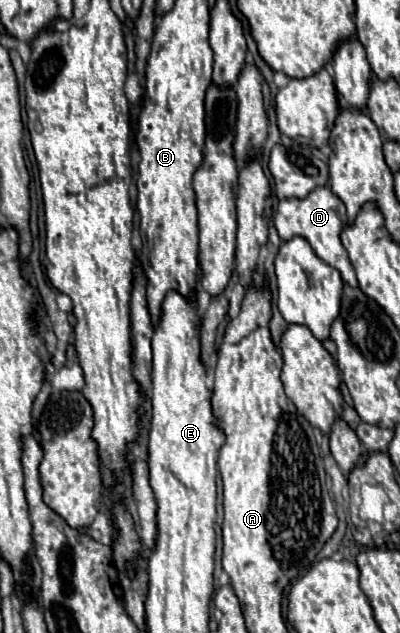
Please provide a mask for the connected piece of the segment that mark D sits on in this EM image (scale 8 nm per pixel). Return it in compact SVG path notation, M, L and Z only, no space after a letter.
M320 186L320 188L312 190L308 194L308 198L304 198L304 200L296 200L296 198L280 200L276 216L274 216L274 226L284 242L294 236L308 240L308 244L312 246L316 256L322 258L326 264L334 266L340 272L342 280L346 284L350 284L352 288L356 288L358 280L354 276L354 268L352 268L350 258L346 256L346 250L342 248L342 240L340 240L340 232L346 228L344 220L346 220L346 208L344 208L342 200L338 200L338 196L332 194L330 188Z

